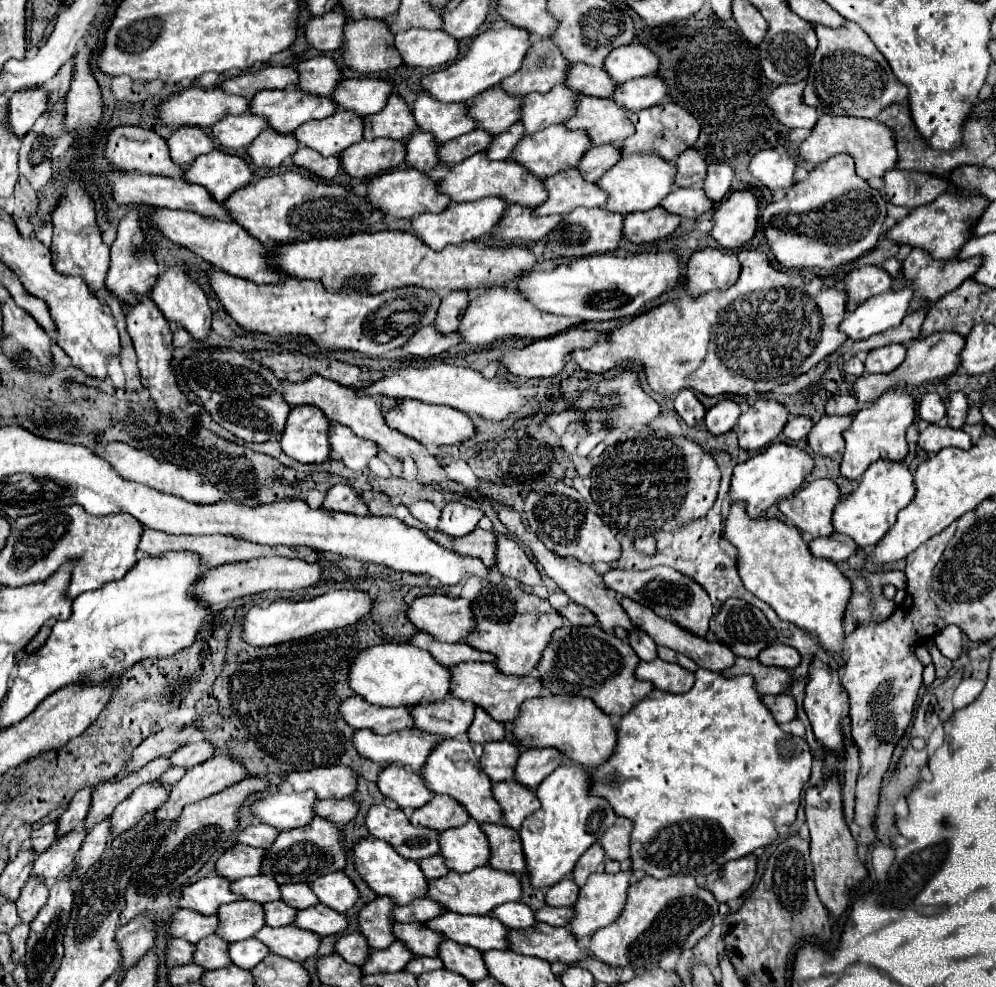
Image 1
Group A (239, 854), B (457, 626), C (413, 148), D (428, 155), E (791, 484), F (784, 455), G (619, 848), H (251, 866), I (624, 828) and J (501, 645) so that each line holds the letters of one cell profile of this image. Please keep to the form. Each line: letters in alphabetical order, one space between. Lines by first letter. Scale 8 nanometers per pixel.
A H
B
C D
E F
G I
J

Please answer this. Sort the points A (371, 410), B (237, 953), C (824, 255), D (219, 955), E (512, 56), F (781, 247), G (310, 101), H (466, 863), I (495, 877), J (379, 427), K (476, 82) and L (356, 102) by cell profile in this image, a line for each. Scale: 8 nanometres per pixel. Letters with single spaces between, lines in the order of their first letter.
A J
B
C F
D
E K
G
H
I
L

